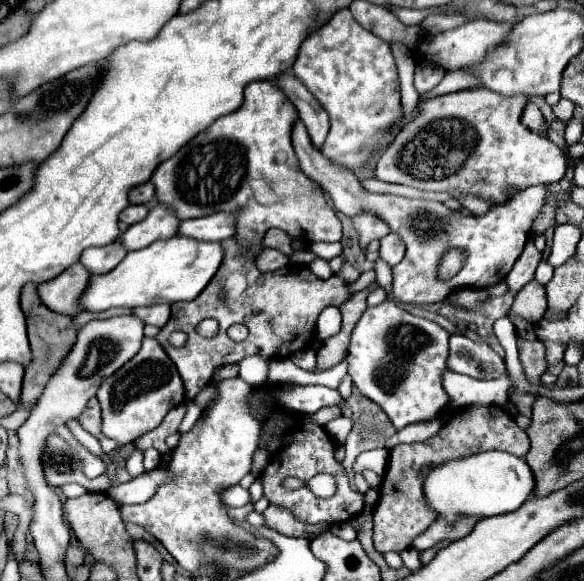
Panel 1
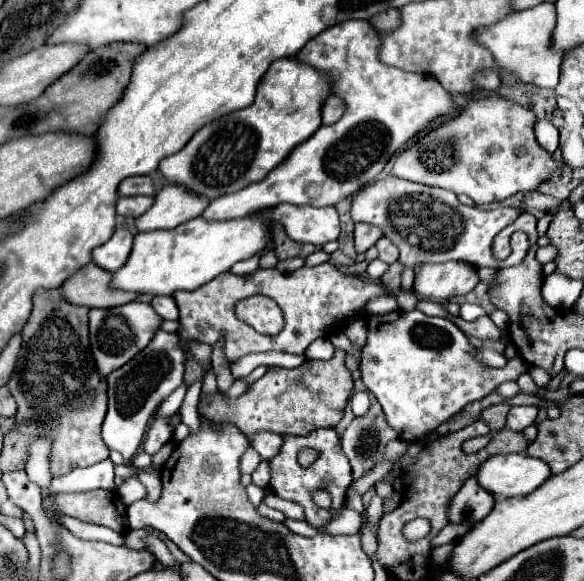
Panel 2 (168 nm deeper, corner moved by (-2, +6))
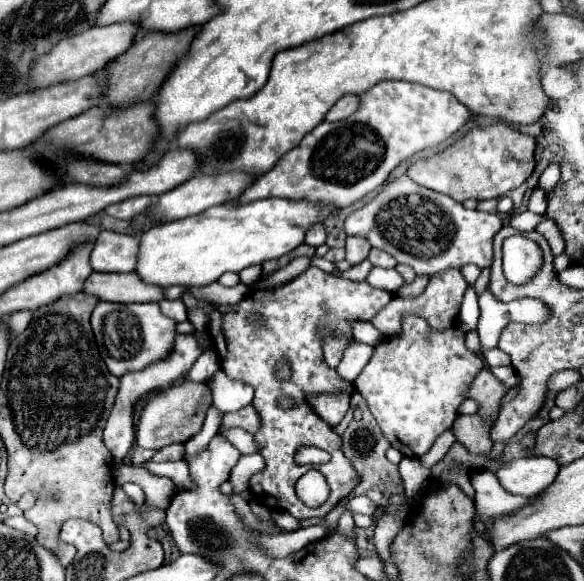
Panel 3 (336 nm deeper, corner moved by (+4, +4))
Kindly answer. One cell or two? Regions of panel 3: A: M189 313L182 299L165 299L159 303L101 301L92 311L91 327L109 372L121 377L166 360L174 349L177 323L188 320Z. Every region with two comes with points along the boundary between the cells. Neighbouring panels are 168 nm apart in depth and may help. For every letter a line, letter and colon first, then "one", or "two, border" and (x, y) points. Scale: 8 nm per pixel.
A: two, border (159, 303), (160, 310), (177, 322)

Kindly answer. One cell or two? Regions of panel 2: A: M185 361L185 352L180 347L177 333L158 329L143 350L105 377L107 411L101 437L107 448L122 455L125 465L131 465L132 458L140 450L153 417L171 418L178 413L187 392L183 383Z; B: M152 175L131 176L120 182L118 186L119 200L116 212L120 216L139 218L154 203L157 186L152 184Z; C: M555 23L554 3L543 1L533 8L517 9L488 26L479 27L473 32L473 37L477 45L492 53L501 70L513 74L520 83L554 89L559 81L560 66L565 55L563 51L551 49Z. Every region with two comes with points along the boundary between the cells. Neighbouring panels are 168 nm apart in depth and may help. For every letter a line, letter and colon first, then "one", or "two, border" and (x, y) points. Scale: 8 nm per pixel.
A: two, border (183, 383), (157, 408), (154, 413), (155, 416)
B: two, border (119, 196), (142, 194), (152, 197)
C: one

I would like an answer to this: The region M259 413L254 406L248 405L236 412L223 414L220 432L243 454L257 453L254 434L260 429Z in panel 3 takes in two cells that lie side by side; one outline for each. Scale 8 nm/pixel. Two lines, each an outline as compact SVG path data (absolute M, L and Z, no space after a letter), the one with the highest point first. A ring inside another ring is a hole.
M248 405L236 412L223 414L220 432L242 429L254 435L260 429L260 426L259 413L256 413L254 406Z
M231 429L231 431L223 431L228 441L243 454L257 453L257 444L254 441L254 435L250 432L245 432L242 429Z

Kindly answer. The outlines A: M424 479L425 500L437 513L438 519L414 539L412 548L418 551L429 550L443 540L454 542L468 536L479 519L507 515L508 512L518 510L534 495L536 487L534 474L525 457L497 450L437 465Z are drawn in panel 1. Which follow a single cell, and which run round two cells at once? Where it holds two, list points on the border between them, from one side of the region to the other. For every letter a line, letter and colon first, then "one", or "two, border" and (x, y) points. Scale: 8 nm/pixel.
A: two, border (438, 518), (442, 517), (451, 524), (461, 517), (476, 517), (478, 519)

